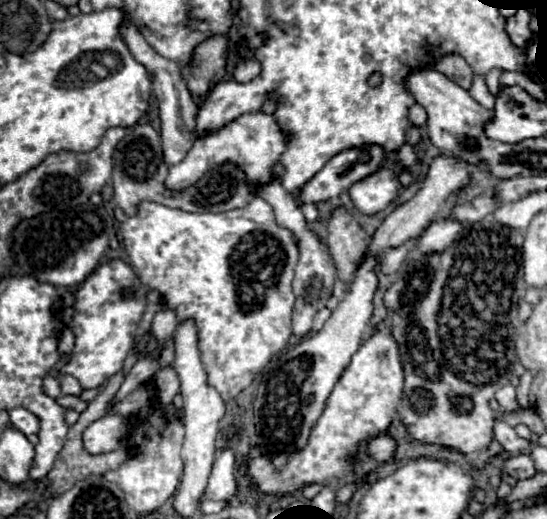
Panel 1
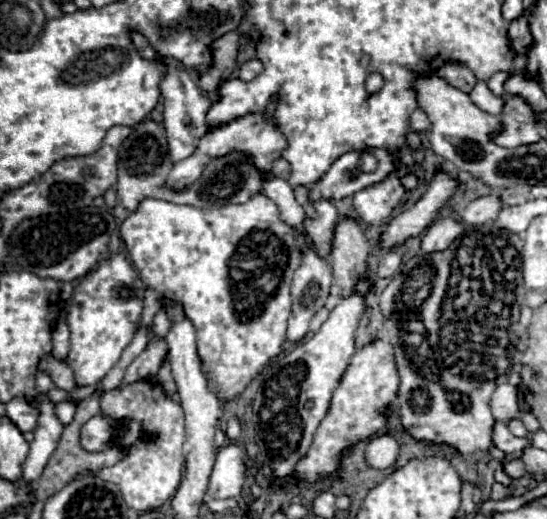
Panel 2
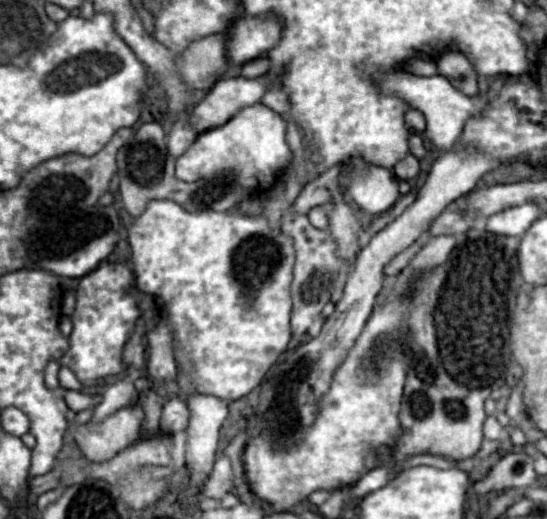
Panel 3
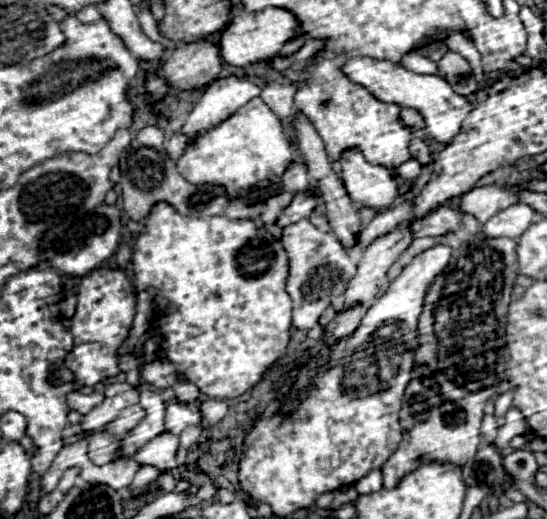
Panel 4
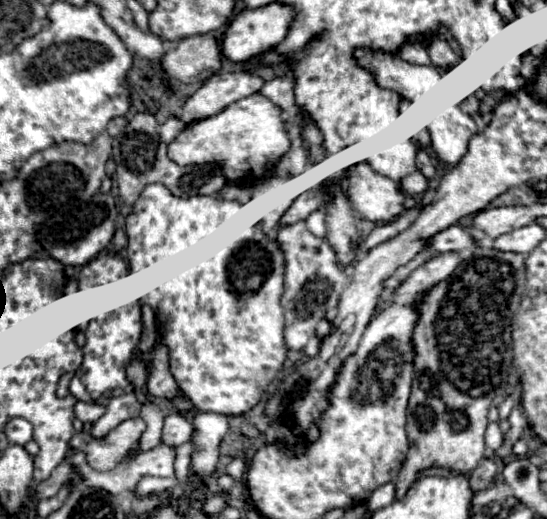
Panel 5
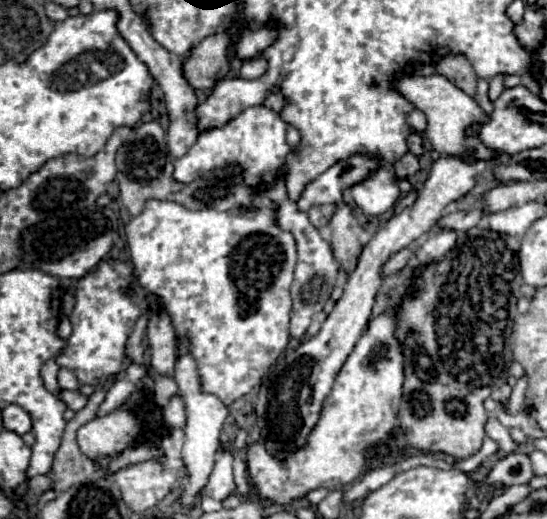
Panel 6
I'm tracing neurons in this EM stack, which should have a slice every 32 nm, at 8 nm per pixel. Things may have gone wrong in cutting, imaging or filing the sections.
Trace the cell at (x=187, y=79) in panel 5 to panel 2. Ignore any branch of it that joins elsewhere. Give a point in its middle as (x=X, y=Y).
(x=226, y=49)

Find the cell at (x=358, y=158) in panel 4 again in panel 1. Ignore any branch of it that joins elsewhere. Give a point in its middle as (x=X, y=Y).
(x=373, y=195)

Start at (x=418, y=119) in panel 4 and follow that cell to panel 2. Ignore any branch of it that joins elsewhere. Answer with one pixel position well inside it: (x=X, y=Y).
(x=419, y=121)

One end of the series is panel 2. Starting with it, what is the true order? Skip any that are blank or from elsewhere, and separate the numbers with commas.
2, 1, 6, 3, 5, 4

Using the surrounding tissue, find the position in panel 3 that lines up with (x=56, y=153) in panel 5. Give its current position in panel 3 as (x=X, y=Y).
(x=58, y=163)

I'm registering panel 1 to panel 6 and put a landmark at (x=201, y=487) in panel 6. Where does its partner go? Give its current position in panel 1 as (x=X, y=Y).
(x=200, y=489)

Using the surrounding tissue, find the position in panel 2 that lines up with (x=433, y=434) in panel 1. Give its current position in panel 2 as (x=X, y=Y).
(x=430, y=436)

